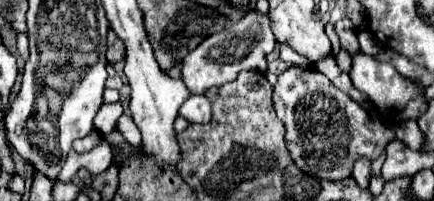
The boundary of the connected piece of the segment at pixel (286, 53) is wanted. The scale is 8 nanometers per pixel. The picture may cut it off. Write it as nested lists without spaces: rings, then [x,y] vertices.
[[[280,44],[280,60],[292,62],[292,64],[304,64],[304,66],[308,66],[308,60],[306,60],[306,58],[298,56],[290,46],[284,46],[284,44]]]

